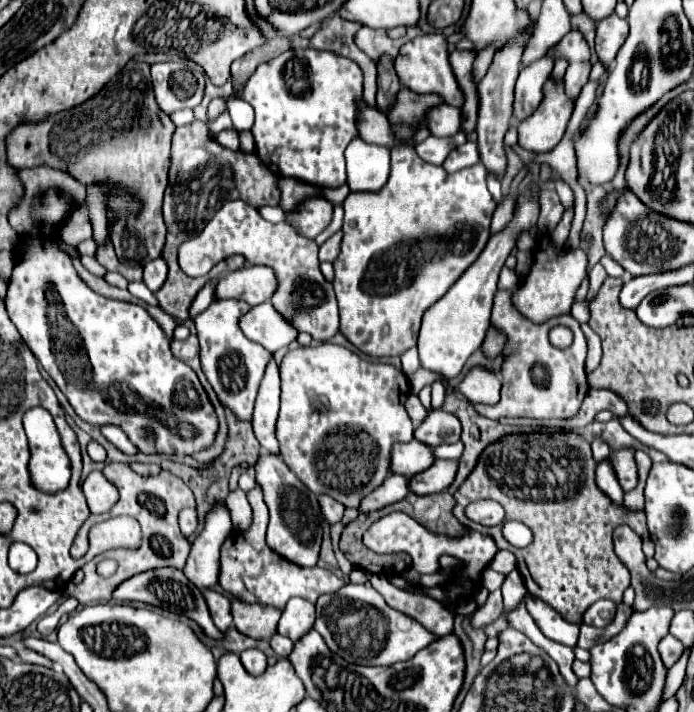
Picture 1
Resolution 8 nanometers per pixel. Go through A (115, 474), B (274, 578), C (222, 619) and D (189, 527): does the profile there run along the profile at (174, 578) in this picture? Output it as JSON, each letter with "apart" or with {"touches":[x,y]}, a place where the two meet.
{"A":{"touches":[145,571]},"B":"apart","C":{"touches":[210,614]},"D":"apart"}

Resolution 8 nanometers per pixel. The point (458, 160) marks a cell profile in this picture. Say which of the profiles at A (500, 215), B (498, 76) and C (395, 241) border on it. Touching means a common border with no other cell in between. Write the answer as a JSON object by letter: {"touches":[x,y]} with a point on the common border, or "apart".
{"A":"apart","B":{"touches":[478,151]},"C":{"touches":[459,170]}}

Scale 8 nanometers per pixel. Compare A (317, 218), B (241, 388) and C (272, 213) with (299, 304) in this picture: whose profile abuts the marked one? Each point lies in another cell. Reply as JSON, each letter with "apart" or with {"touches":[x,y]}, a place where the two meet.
{"A":{"touches":[298,231]},"B":"apart","C":{"touches":[267,220]}}

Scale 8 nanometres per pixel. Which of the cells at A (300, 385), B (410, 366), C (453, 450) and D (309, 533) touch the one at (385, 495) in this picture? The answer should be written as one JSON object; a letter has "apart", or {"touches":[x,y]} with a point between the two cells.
{"A":{"touches":[373,490]},"B":"apart","C":"apart","D":"apart"}

